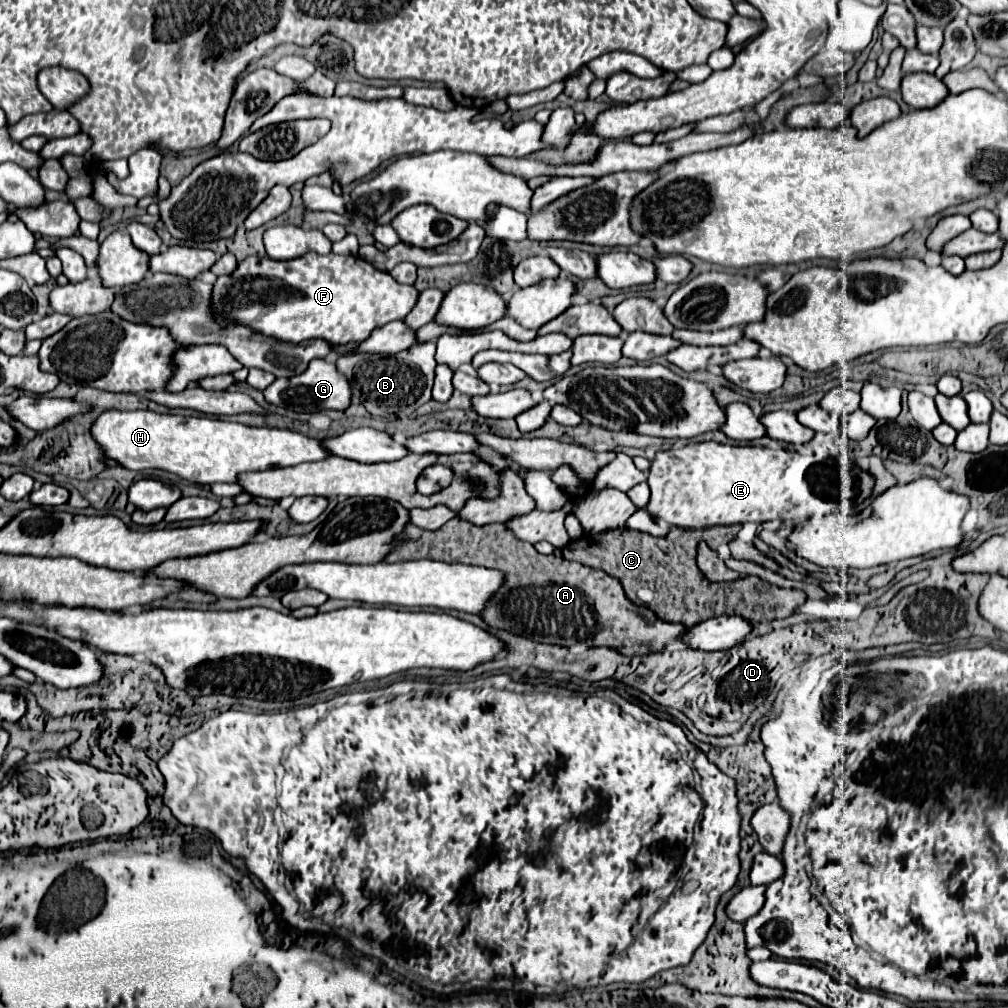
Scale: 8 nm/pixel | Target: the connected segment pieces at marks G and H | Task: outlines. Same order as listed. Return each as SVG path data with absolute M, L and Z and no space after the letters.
M312 360L306 372L292 378L276 378L264 392L268 404L282 406L294 412L322 412L322 410L344 410L350 404L350 386L342 374L338 374L332 360Z
M134 410L134 412L104 412L92 426L94 440L106 450L106 456L120 462L124 468L130 470L144 470L144 468L160 468L192 484L214 484L214 482L238 482L238 476L244 472L254 470L268 470L276 466L298 466L302 462L318 462L330 454L322 446L320 440L308 438L304 434L282 430L282 428L252 428L230 420L218 420L208 416L172 416L172 414L158 414L152 410Z

